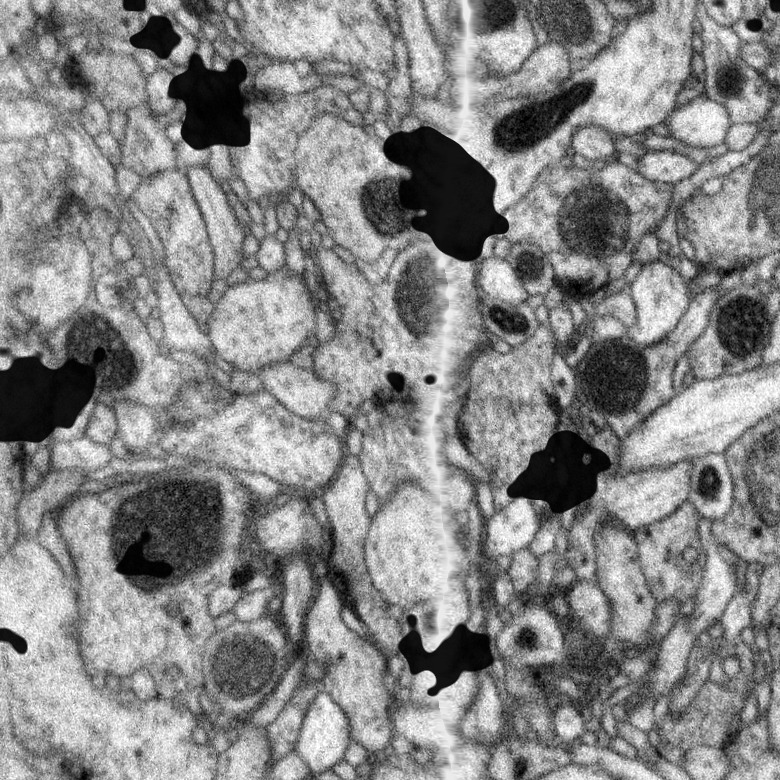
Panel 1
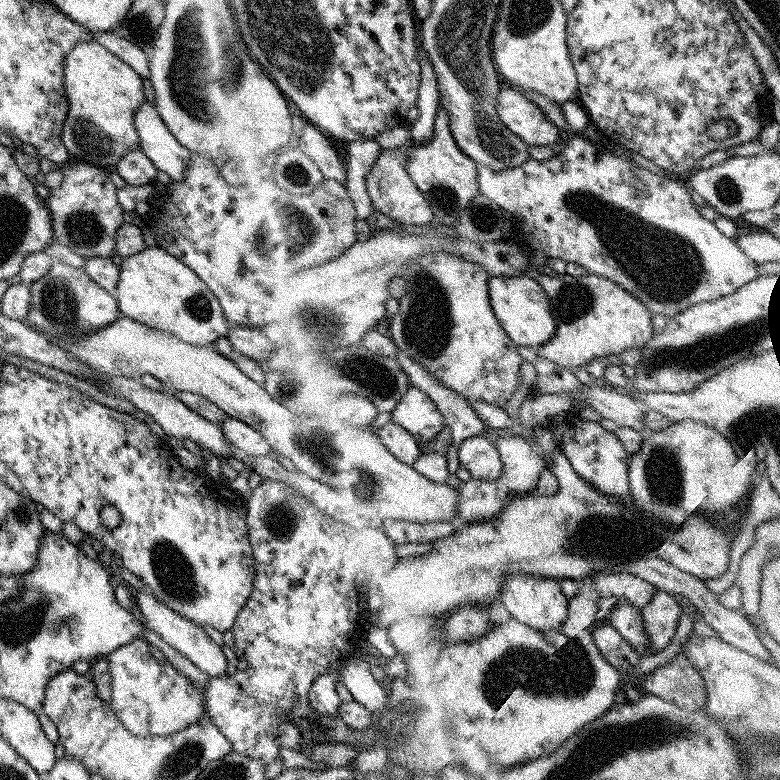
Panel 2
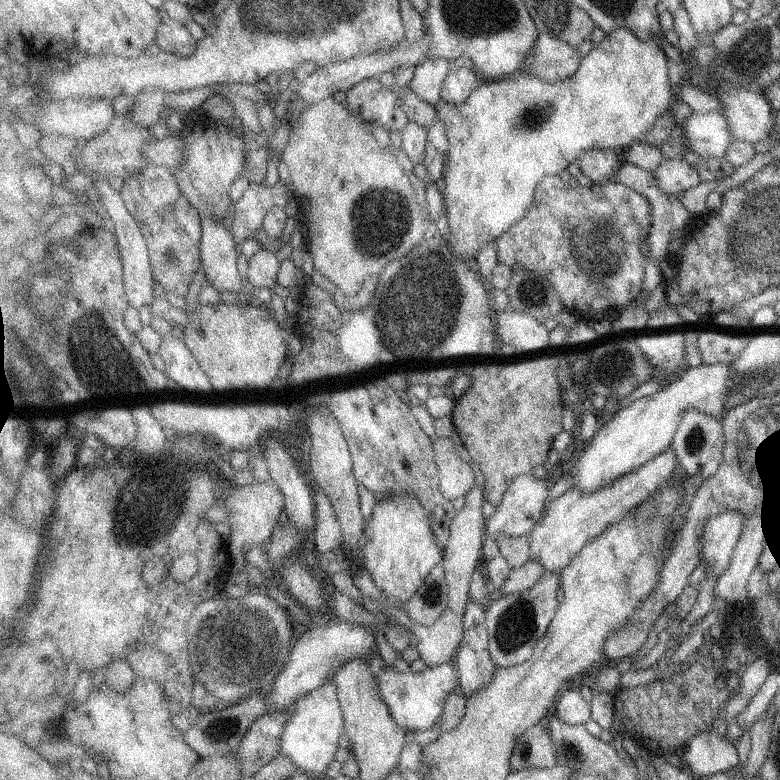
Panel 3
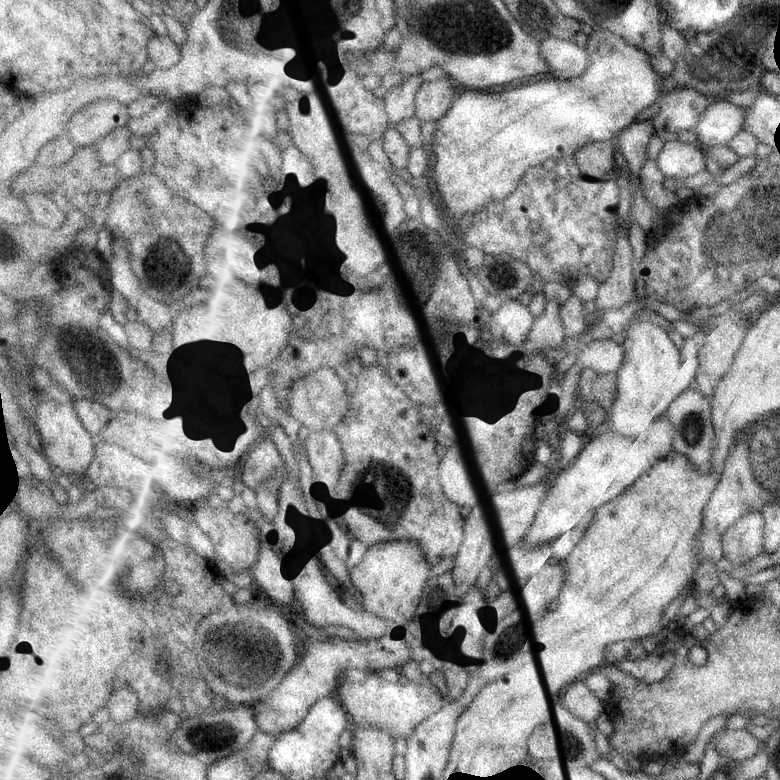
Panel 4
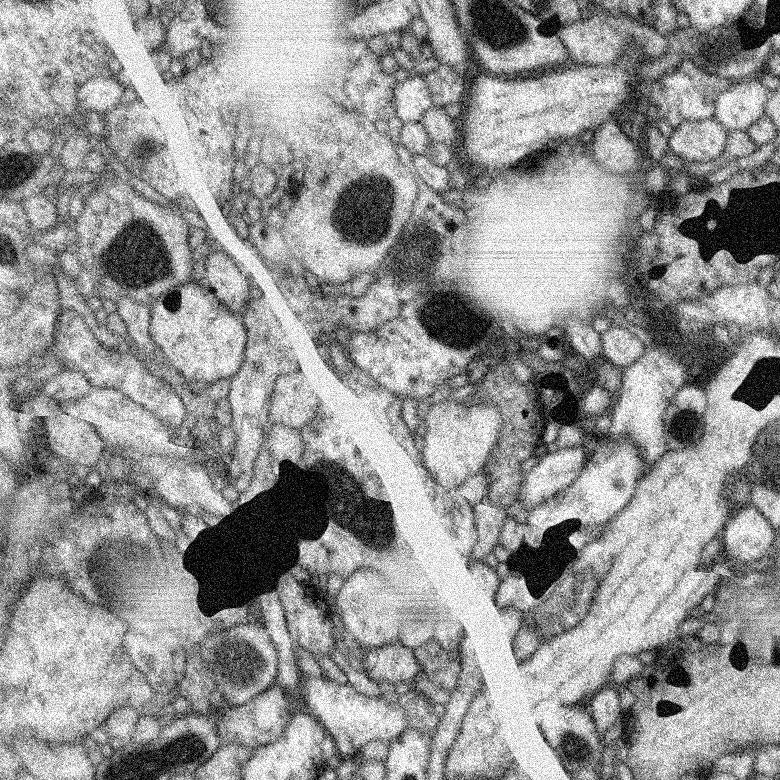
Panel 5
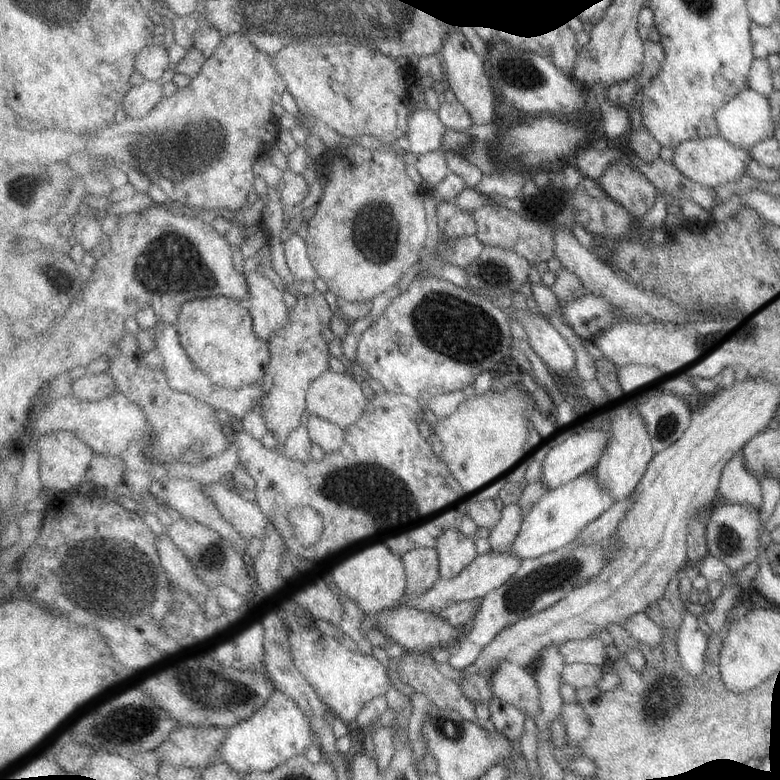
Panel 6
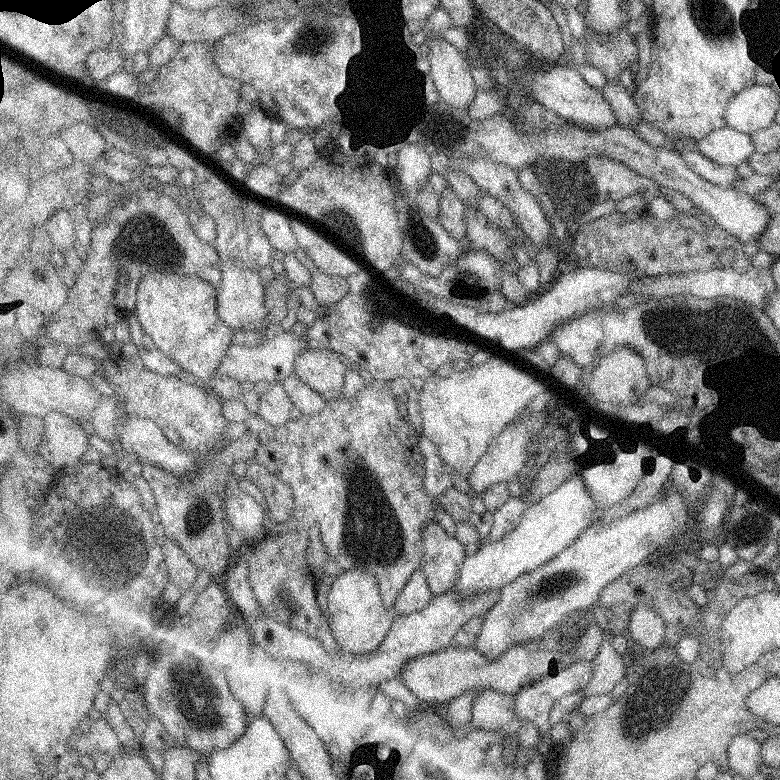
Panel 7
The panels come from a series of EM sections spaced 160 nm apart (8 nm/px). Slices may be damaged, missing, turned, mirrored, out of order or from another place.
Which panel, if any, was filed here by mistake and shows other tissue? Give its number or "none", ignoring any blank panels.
2

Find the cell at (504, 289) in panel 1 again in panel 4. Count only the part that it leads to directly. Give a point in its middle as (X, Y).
(512, 322)

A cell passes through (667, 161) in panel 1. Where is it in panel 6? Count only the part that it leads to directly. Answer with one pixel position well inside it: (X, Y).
(707, 163)

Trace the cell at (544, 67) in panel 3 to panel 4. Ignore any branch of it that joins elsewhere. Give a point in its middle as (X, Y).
(565, 60)

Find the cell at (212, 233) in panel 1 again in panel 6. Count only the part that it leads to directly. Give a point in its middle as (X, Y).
(270, 314)

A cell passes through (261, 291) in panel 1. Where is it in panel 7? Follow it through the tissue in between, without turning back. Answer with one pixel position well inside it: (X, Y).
(182, 315)

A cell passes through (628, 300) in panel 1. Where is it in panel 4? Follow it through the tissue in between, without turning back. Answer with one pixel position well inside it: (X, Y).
(618, 292)

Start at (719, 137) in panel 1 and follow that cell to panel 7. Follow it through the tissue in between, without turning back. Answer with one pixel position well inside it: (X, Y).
(754, 109)

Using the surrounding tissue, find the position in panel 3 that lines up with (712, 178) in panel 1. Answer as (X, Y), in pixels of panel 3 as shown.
(710, 197)

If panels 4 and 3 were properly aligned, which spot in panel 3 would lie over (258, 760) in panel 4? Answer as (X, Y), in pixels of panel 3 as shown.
(246, 756)

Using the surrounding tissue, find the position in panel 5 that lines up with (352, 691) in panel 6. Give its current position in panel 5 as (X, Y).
(345, 729)

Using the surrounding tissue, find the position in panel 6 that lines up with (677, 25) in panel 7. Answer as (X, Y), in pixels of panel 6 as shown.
(674, 29)

